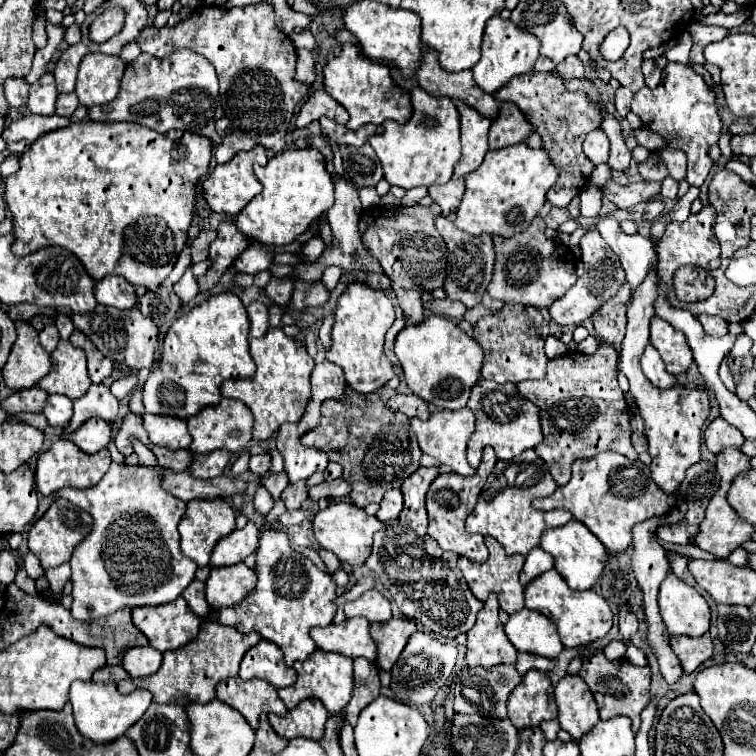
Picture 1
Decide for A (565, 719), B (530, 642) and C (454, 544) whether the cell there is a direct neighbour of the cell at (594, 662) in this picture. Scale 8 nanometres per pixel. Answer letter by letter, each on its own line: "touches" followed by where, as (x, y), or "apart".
A: touches (591, 694)
B: apart
C: apart

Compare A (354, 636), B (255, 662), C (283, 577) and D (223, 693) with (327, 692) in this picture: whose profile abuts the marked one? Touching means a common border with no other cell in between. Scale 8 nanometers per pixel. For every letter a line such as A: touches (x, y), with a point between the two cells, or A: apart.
A: touches (336, 652)
B: touches (294, 682)
C: touches (303, 659)
D: touches (281, 699)

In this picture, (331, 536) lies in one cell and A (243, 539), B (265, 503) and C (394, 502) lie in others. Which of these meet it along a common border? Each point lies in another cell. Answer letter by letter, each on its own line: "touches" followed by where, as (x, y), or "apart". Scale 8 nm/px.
A: apart
B: apart
C: touches (379, 519)

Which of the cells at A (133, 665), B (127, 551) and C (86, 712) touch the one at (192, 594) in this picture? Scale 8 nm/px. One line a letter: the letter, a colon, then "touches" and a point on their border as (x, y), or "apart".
A: apart
B: touches (186, 586)
C: apart

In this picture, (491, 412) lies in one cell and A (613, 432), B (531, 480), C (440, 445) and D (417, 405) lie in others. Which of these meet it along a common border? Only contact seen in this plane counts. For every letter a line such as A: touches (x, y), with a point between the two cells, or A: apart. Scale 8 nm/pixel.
A: touches (538, 409)
B: touches (515, 455)
C: touches (469, 438)
D: apart

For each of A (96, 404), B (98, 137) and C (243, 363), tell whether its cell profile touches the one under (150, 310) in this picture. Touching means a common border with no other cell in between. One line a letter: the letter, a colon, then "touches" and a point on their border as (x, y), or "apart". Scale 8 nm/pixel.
A: apart
B: touches (157, 287)
C: touches (173, 321)

